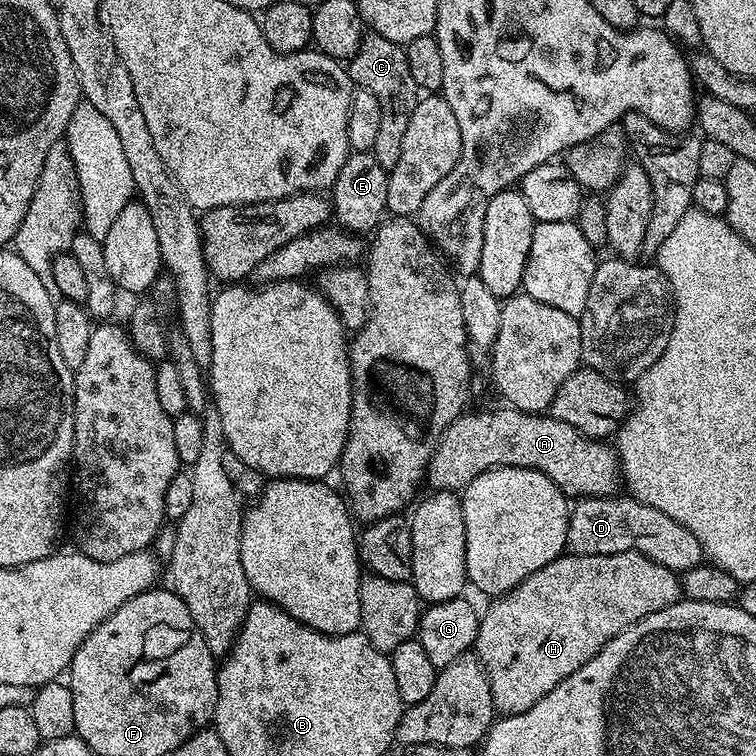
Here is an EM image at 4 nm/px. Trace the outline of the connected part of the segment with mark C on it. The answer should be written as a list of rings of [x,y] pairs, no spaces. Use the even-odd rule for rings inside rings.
[[[368,34],[362,46],[358,46],[358,54],[347,61],[346,67],[353,85],[375,92],[382,106],[382,122],[371,153],[378,158],[383,168],[390,170],[402,154],[402,137],[406,134],[406,125],[410,123],[410,114],[414,114],[414,97],[418,92],[414,78],[410,78],[410,66],[406,62],[404,48],[390,42],[390,38]]]

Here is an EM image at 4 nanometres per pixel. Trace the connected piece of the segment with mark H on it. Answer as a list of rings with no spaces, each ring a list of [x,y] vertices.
[[[637,552],[605,556],[562,554],[554,562],[542,566],[542,570],[534,570],[534,574],[514,590],[495,597],[489,603],[492,605],[483,609],[480,618],[474,651],[490,678],[490,694],[497,713],[513,716],[530,710],[530,706],[546,698],[558,682],[586,666],[606,642],[618,638],[622,630],[634,626],[642,618],[666,610],[666,606],[676,603],[681,596],[680,576]]]

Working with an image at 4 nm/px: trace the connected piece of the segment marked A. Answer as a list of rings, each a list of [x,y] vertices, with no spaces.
[[[499,407],[493,412],[465,411],[441,434],[428,463],[426,480],[433,489],[462,490],[491,468],[529,468],[546,474],[569,498],[614,496],[621,491],[620,458],[611,443],[582,434],[550,414]]]

